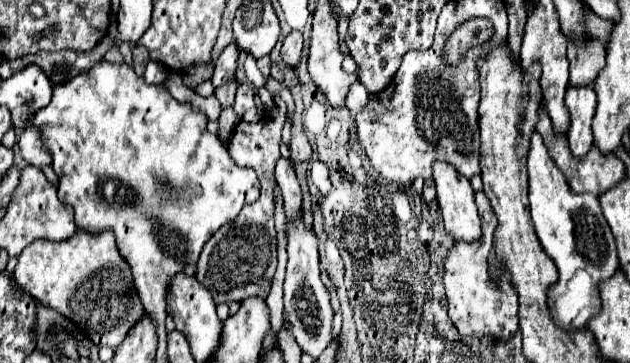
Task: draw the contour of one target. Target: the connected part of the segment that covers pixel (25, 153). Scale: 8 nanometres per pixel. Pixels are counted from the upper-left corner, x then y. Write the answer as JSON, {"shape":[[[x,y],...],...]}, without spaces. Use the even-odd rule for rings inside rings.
{"shape":[[[34,127],[24,129],[24,133],[18,139],[18,145],[20,145],[20,153],[28,165],[42,169],[52,163],[52,159],[44,151],[44,145],[40,143],[40,133]]]}

